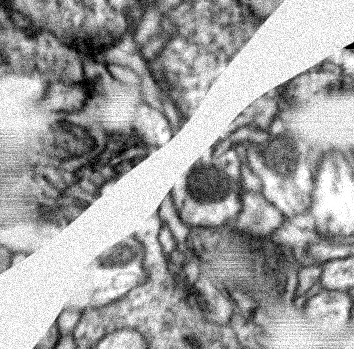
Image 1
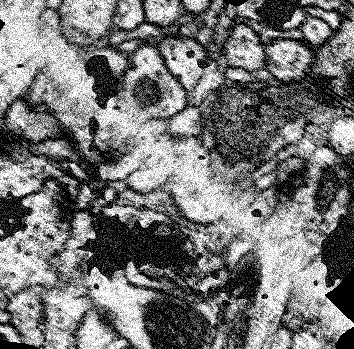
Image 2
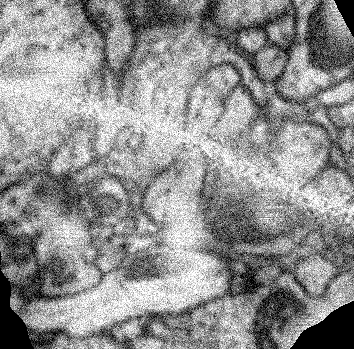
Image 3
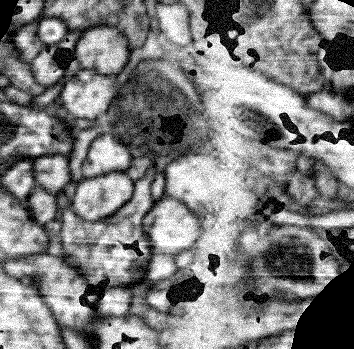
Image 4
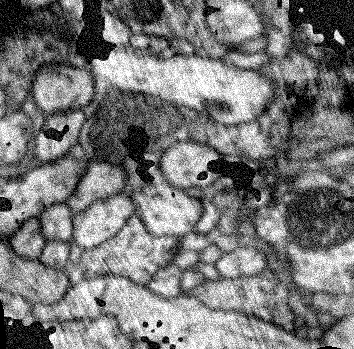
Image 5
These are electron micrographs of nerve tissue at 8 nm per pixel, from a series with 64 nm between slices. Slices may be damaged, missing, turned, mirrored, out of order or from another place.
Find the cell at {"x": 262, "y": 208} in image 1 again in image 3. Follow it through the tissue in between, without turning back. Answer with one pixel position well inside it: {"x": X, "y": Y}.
{"x": 159, "y": 83}

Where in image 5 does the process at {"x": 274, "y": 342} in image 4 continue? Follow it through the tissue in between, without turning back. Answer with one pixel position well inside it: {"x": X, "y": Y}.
{"x": 338, "y": 305}

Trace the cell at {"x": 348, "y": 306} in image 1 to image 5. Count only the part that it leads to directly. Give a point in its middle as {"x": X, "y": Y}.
{"x": 56, "y": 89}

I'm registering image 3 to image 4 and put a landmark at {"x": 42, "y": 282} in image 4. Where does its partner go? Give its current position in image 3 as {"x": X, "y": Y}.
{"x": 187, "y": 0}

